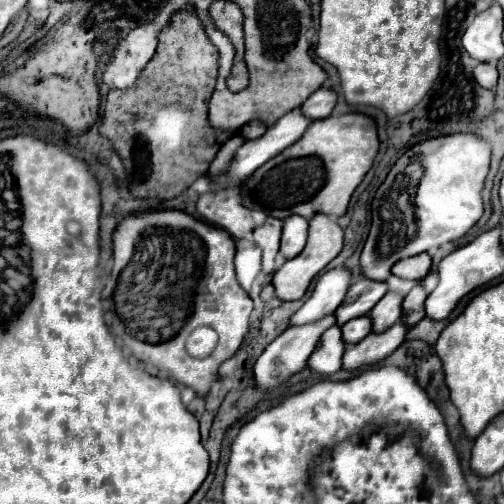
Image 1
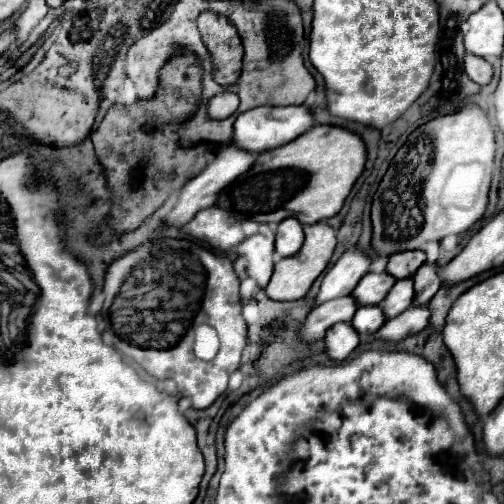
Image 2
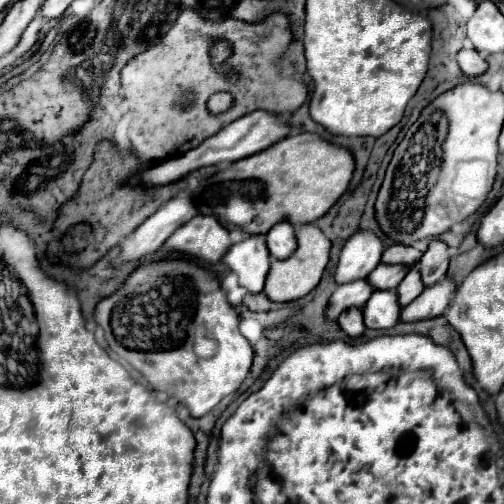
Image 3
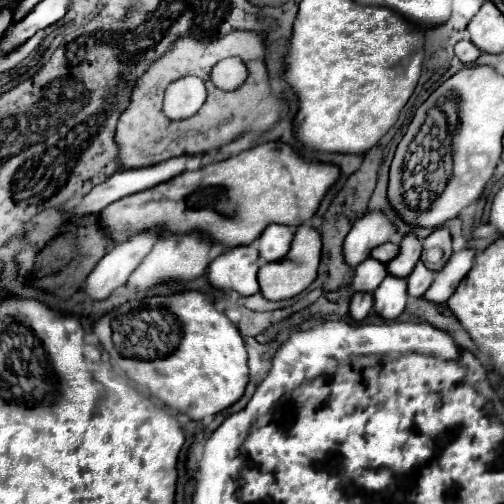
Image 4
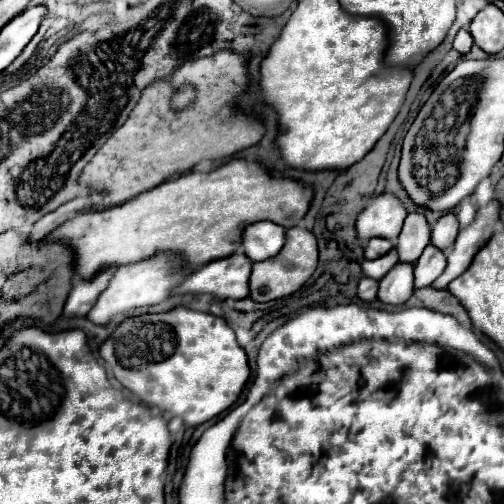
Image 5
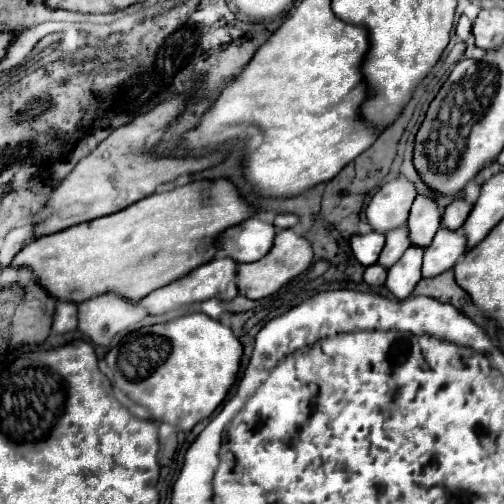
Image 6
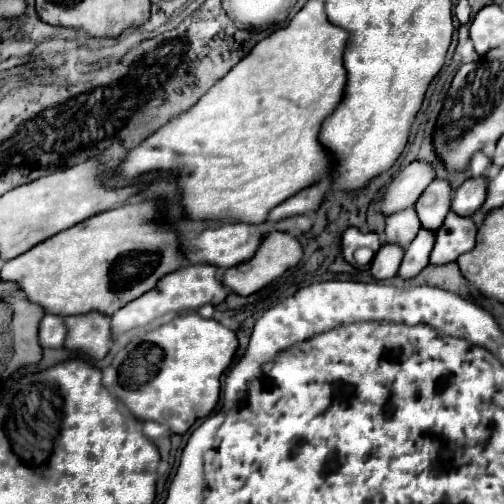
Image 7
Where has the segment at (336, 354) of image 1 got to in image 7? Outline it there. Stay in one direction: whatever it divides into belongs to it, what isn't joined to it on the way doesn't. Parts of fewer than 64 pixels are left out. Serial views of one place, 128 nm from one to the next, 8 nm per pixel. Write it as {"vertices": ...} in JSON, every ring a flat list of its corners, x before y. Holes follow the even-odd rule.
{"vertices":[[382,244,370,262,370,272,376,280,388,280,398,274,398,268,404,258,404,248,396,248,396,244]]}

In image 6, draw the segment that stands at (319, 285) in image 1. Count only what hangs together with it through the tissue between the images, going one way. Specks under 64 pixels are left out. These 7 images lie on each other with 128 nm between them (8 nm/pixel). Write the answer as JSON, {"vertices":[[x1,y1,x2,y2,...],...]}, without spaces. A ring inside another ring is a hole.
{"vertices":[[406,176,390,180,370,200,366,208,368,224,376,232,388,232,402,226,408,220,408,212,416,196,416,186]]}

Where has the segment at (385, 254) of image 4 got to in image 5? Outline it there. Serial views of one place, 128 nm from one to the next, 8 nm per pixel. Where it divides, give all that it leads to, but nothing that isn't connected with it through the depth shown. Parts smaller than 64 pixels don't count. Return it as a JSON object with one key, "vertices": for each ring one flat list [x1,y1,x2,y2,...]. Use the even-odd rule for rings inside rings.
{"vertices":[[372,238,372,240,368,240,368,244,364,246,364,256,366,256,368,260,374,260,374,258,380,258,382,254,386,254,390,248,392,248,392,242,390,242,390,240]]}

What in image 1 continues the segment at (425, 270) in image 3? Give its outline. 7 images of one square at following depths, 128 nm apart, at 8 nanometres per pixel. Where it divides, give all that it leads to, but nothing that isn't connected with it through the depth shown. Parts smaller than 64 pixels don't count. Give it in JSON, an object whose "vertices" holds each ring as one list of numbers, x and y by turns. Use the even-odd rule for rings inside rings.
{"vertices":[[416,282,416,286,408,292,408,296,406,296,404,302,402,302,402,306,404,306,404,316,402,316,402,320,404,320,408,326,418,324,418,322,426,316,426,312,424,312,424,302,426,302,426,298,428,298,426,288,424,288,420,282]]}

